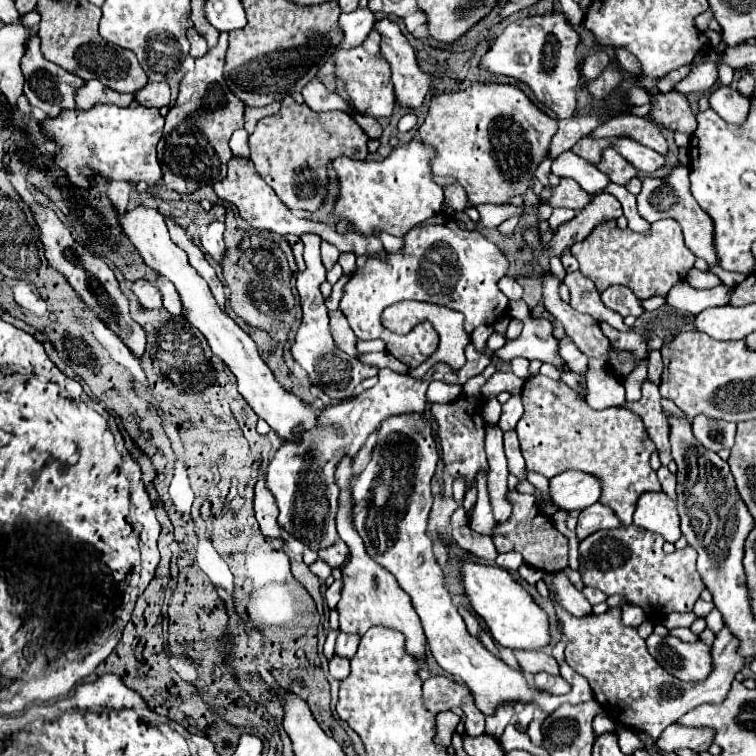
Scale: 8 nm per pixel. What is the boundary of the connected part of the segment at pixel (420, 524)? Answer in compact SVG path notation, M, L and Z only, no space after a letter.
M400 413L382 421L378 445L374 447L372 459L360 473L352 491L356 501L354 525L366 543L368 555L392 571L400 587L412 597L412 605L422 621L434 659L444 671L468 685L476 697L476 707L484 715L494 715L494 711L504 703L538 703L538 707L550 715L562 703L582 703L590 699L590 685L580 675L572 675L572 691L566 695L538 691L528 685L520 669L506 665L468 633L462 615L452 603L452 595L444 587L442 567L438 565L432 541L426 535L428 513L432 507L430 481L439 459L436 433L422 413Z

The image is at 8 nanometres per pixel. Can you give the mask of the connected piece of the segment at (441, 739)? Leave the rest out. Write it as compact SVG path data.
M444 711L444 713L438 713L436 719L438 719L438 743L448 747L454 727L460 723L460 717L452 711Z

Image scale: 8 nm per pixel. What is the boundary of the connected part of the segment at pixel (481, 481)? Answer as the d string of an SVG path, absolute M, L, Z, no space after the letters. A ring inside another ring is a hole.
M482 471L482 475L476 477L476 481L478 481L476 483L478 498L472 519L470 519L470 529L474 529L476 533L488 533L490 535L496 521L494 521L488 489L486 489L486 473Z

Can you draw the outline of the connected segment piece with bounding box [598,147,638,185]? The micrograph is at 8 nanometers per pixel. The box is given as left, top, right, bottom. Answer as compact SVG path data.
M612 147L604 151L602 155L602 165L598 165L598 169L602 173L606 173L610 177L612 183L618 183L618 185L624 185L626 181L630 181L632 177L636 177L636 167L630 165L618 151L614 151Z

